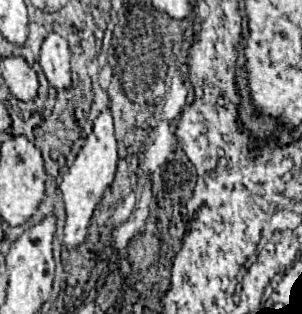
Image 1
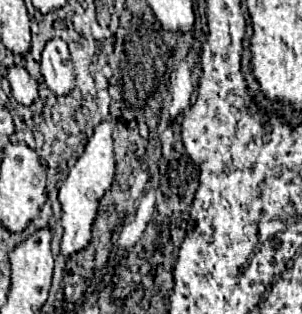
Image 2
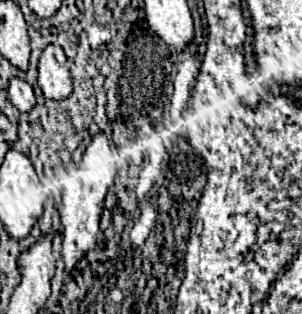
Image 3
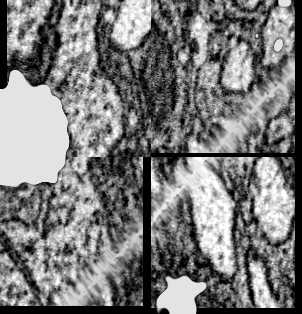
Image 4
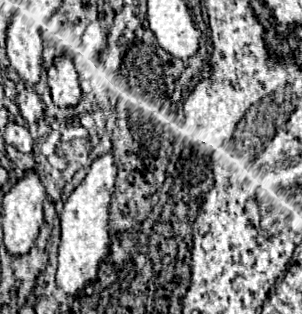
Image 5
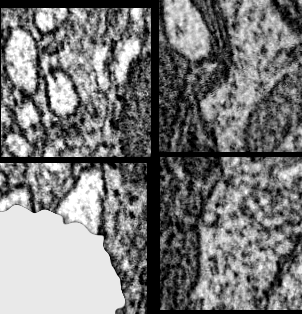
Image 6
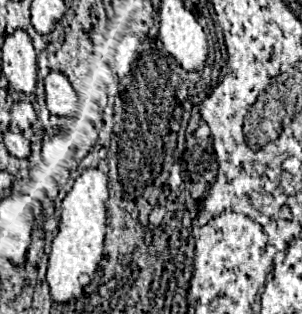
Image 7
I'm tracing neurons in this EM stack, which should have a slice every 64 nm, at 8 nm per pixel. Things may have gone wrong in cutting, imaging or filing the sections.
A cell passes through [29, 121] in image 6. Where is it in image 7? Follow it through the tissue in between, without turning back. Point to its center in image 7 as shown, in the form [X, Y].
[23, 115]

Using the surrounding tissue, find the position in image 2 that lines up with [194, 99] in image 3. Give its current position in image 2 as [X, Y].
[197, 95]

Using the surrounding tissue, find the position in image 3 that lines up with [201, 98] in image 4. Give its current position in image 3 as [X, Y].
[91, 107]

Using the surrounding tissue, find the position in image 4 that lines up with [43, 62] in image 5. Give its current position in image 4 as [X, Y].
[258, 52]

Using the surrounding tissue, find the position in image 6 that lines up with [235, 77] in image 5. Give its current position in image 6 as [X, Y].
[248, 75]

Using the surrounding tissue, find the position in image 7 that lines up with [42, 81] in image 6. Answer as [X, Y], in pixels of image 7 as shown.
[39, 77]

